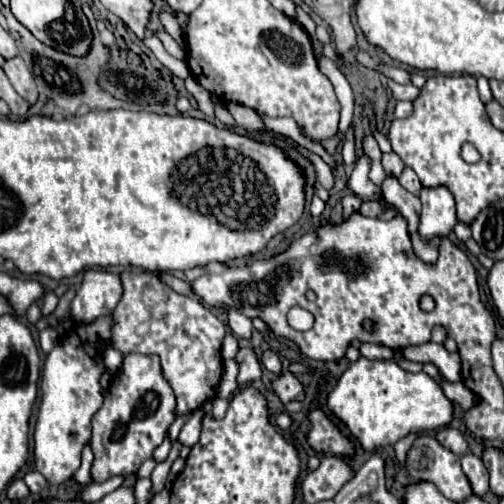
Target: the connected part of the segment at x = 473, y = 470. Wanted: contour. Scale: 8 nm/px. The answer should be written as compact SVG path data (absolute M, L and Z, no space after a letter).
M467 452L467 454L461 456L461 466L463 466L465 476L471 482L473 494L485 496L489 492L489 470L481 462L481 458L475 456L475 454L471 454L471 452Z

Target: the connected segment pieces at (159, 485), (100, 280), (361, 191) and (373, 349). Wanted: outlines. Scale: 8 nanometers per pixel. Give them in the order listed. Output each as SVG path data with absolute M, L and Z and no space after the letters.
M179 440L173 442L169 456L155 466L155 470L153 470L153 474L151 474L151 498L155 496L155 492L163 490L165 480L167 480L167 474L169 474L169 468L171 468L171 464L179 458L179 450L181 450L181 448L183 448L183 444L181 444Z
M85 270L81 288L71 304L71 314L77 322L89 322L115 310L123 296L119 274L107 270Z
M365 156L365 158L359 158L357 160L357 166L353 168L351 176L349 176L349 182L347 182L347 188L357 194L357 196L379 196L379 186L375 186L371 180L369 180L369 166L371 166L371 160Z
M361 344L359 352L369 360L395 360L395 352L381 344Z

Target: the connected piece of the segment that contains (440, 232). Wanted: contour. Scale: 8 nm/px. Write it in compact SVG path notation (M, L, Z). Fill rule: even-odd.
M447 186L421 188L419 198L423 204L419 234L423 238L447 236L457 222L455 200L453 200L451 190Z

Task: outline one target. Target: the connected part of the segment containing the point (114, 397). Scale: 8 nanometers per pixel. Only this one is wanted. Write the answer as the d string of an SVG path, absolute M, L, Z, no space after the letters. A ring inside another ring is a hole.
M127 354L123 358L123 366L119 376L111 382L105 394L105 402L101 410L93 416L93 480L95 482L105 482L111 476L127 476L139 470L139 466L153 456L153 450L165 440L165 432L171 426L175 418L175 394L171 384L165 380L161 362L157 356L133 356Z

